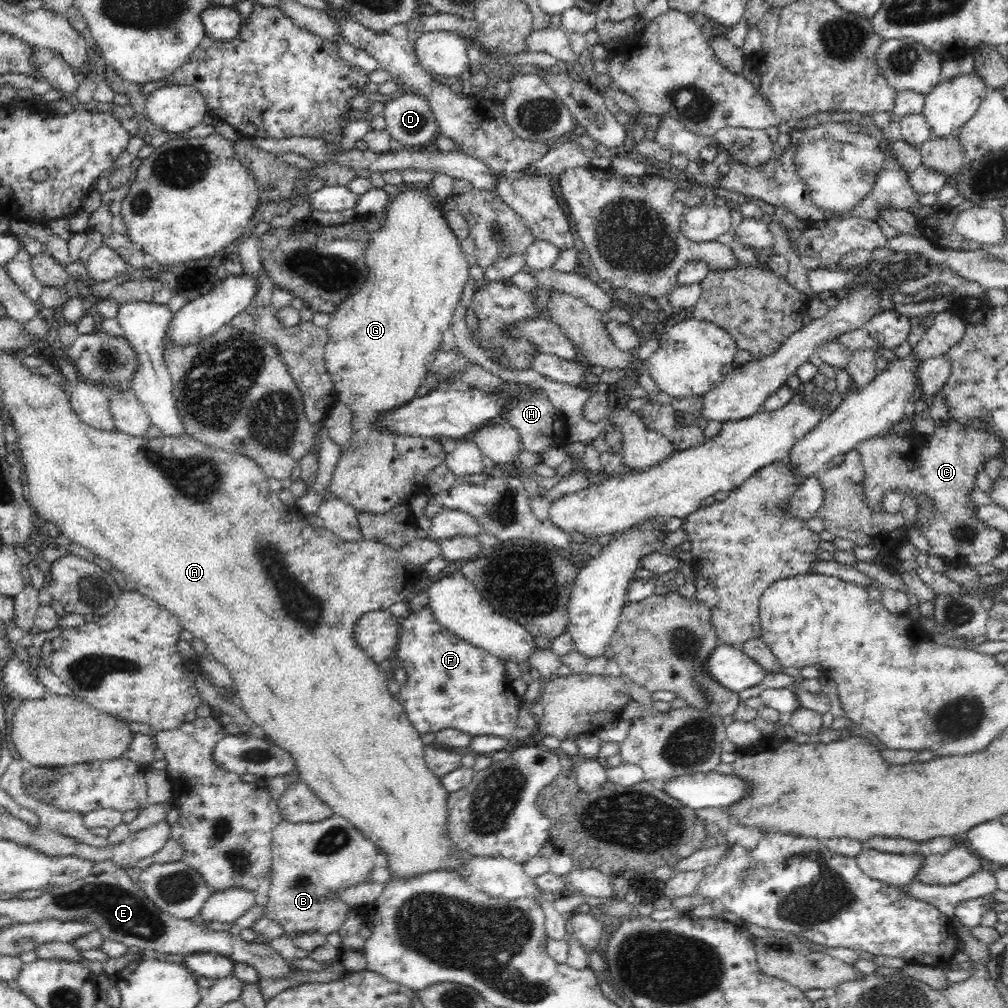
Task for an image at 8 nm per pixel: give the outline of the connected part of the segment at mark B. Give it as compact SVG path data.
M333 814L330 818L321 821L306 821L291 823L286 819L280 821L273 830L272 862L269 884L265 888L269 901L264 905L266 918L284 927L284 936L293 938L305 932L318 931L328 936L338 932L350 909L333 896L349 886L368 881L374 869L374 860L378 848L370 842L356 825L344 817Z

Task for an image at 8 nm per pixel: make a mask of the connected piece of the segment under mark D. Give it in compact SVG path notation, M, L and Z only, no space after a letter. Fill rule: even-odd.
M401 90L383 108L386 131L405 148L418 148L439 133L428 101Z

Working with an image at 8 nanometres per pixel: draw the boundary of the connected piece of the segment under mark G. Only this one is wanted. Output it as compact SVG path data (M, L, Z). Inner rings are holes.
M410 185L407 189L399 191L396 197L387 204L385 208L386 218L384 226L379 227L379 230L374 233L372 242L368 244L366 252L364 252L364 259L367 265L367 277L365 283L362 284L358 292L351 294L338 308L336 312L333 312L330 316L330 321L327 324L328 342L326 342L326 348L324 352L324 364L332 383L334 383L334 389L336 390L338 401L346 404L350 409L350 424L351 424L351 436L348 442L348 448L343 448L340 452L340 460L334 468L334 476L331 478L331 483L324 492L324 497L336 497L346 501L346 503L357 508L358 512L367 512L374 514L382 514L389 511L393 506L404 503L406 496L416 495L418 493L426 494L426 476L436 468L436 466L445 462L447 453L443 451L442 443L438 438L430 436L398 436L393 432L384 432L379 430L373 422L377 419L379 412L389 411L390 409L402 406L410 400L414 400L416 393L419 390L423 380L428 373L427 364L431 359L431 354L440 347L442 342L442 335L446 330L451 328L452 316L454 316L454 310L457 307L460 295L466 282L470 280L470 262L468 262L468 256L462 252L461 241L454 235L448 221L444 217L441 202L434 201L435 194L431 189L425 189L424 186Z

